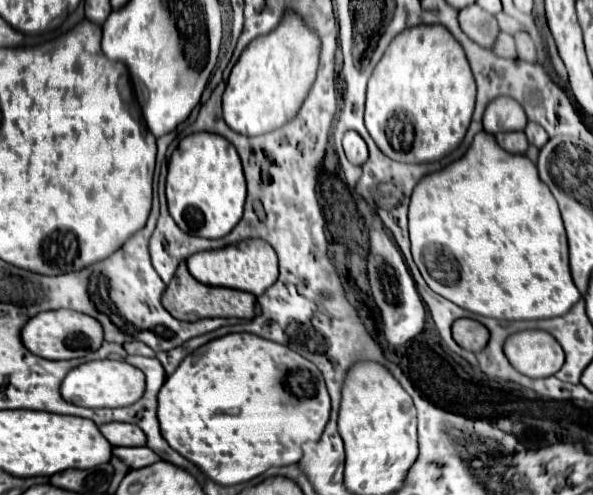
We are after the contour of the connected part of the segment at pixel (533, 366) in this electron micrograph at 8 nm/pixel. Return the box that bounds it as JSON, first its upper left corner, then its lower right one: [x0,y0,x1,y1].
[505,330,565,378]

